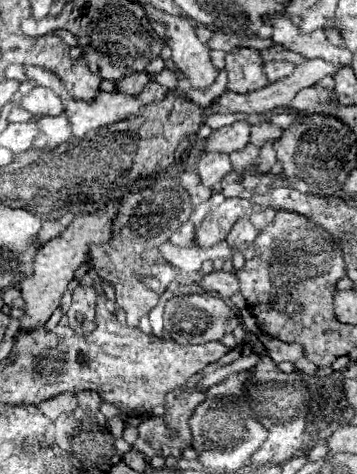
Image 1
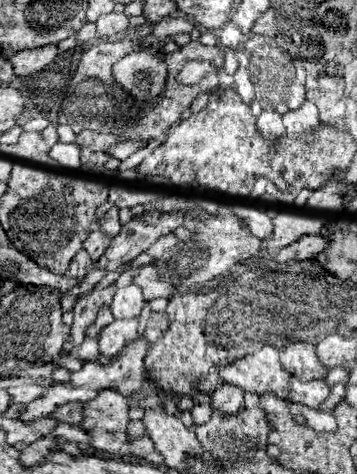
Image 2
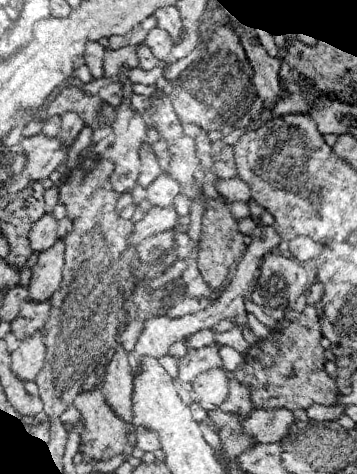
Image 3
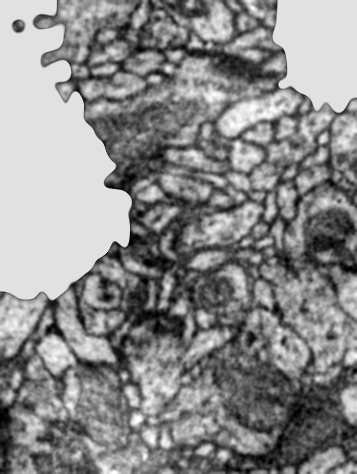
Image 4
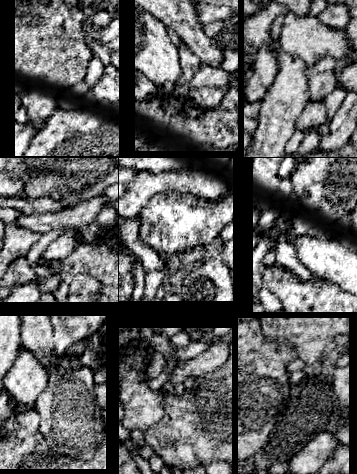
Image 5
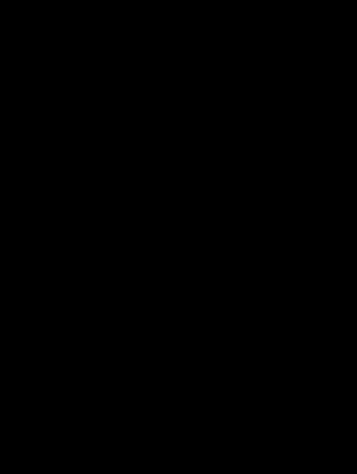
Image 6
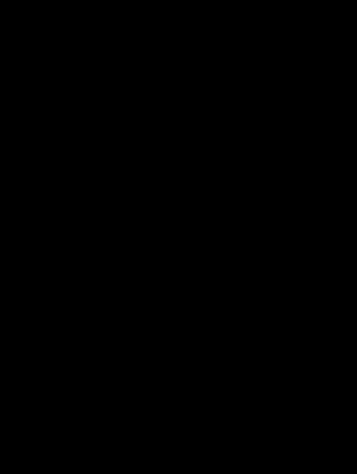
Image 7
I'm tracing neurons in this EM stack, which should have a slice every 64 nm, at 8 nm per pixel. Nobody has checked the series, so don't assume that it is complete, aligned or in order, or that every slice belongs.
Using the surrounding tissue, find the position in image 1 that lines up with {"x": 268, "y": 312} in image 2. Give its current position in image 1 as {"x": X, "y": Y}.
{"x": 72, "y": 166}

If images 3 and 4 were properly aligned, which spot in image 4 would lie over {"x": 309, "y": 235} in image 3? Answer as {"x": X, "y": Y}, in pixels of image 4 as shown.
{"x": 277, "y": 292}

